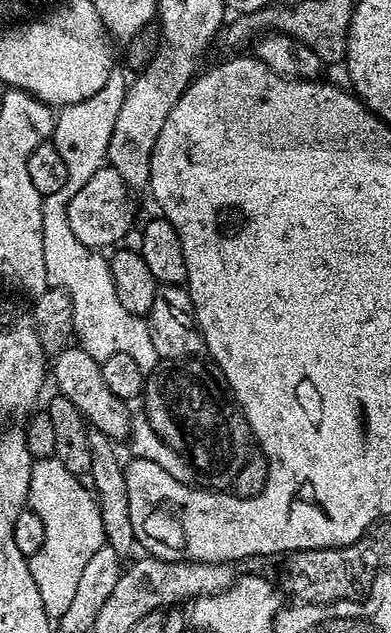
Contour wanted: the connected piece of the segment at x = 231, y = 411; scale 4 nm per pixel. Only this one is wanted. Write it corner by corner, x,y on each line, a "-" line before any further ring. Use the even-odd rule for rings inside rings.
196,356
165,359
146,376
143,417
159,435
159,439
163,439
167,447
174,449
194,469
198,478
202,477
206,481
202,482
210,490
225,491
232,486
235,475
239,475
239,467
243,467
245,460
251,456
249,424
245,418
245,412
233,400
228,388
223,384
218,370
208,364
205,366
203,362
197,360
201,359

